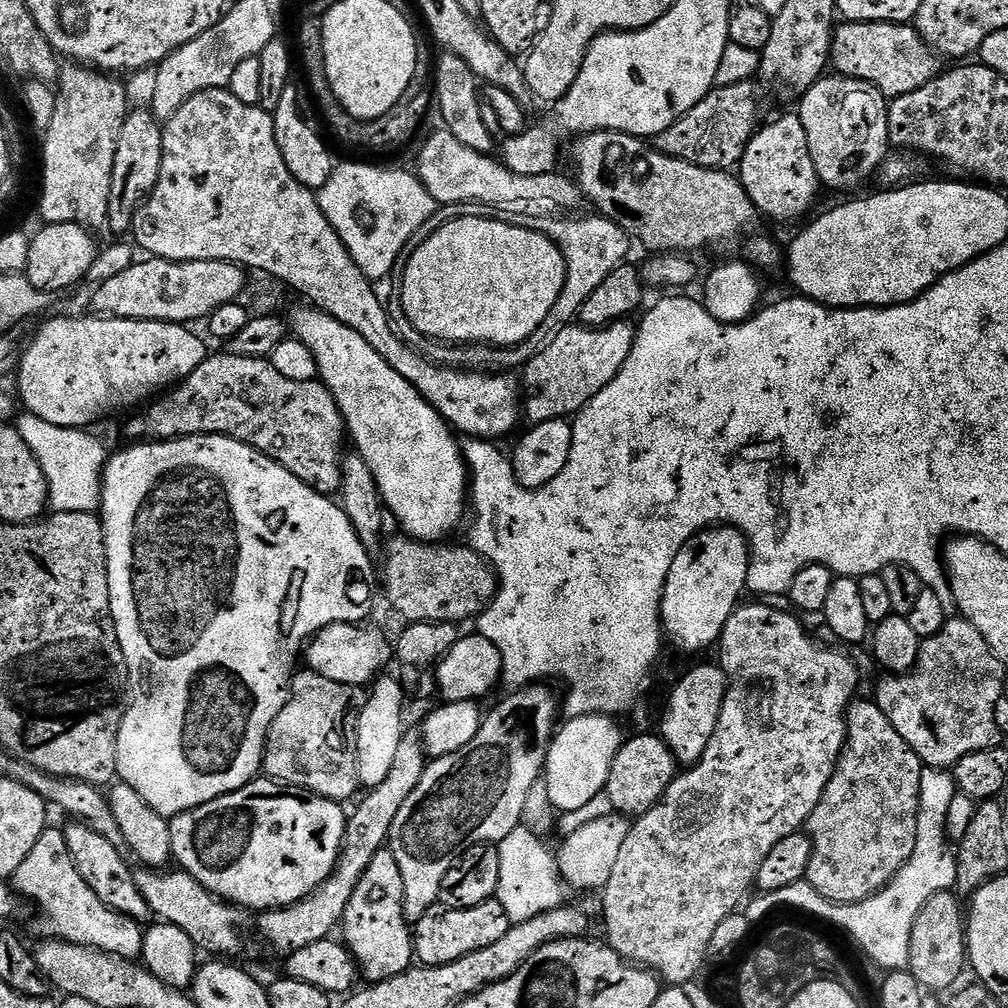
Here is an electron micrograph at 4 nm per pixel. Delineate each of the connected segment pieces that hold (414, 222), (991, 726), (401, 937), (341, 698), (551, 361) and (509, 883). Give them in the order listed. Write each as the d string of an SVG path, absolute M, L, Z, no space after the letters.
M340 164L332 169L326 186L318 189L322 214L334 226L350 258L368 280L379 282L392 272L404 247L436 213L437 203L425 190L419 176L396 168L375 168L372 164Z
M949 618L937 636L921 643L918 662L910 671L883 677L874 699L921 764L948 770L966 754L1001 743L1002 733L994 722L994 706L1005 695L999 670L996 655L979 630L966 619Z
M391 847L381 848L378 854L366 866L366 874L362 882L358 882L358 890L354 890L354 898L350 898L350 906L346 906L346 914L342 921L343 943L358 965L358 972L365 981L377 984L383 980L394 978L398 974L408 971L414 964L412 951L412 928L404 917L404 883L402 870L398 870L398 858L394 858Z
M311 670L297 671L292 677L288 700L278 718L274 718L264 743L263 775L290 788L337 802L345 802L356 791L361 791L356 761L356 718L362 700L360 692L355 684L330 682L330 678L322 678L322 674Z
M617 320L604 328L569 326L563 328L538 355L522 368L522 412L529 425L547 420L563 420L575 417L587 408L588 403L605 388L622 370L622 362L630 358L630 350L636 345L636 328L628 320Z
M521 826L510 830L506 838L499 842L500 850L500 891L498 899L506 918L512 924L530 922L538 914L561 907L565 903L566 885L560 877L560 865L557 857L544 845L545 841L527 828Z

